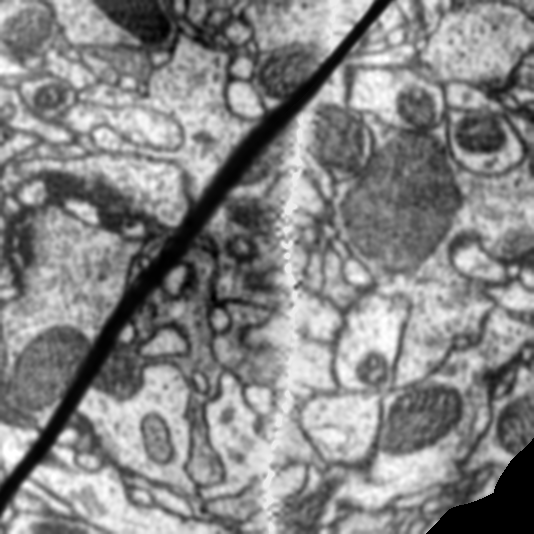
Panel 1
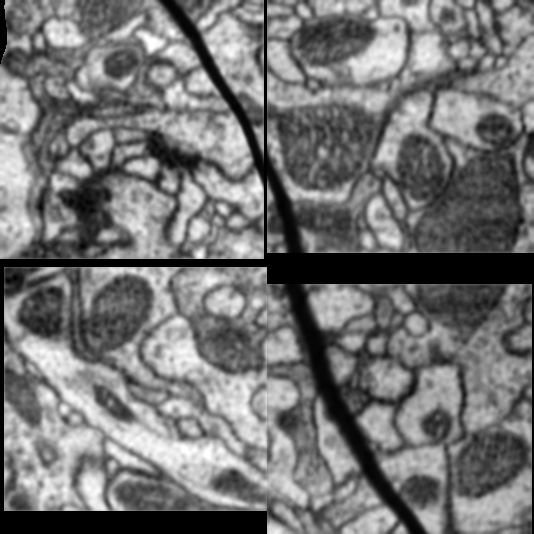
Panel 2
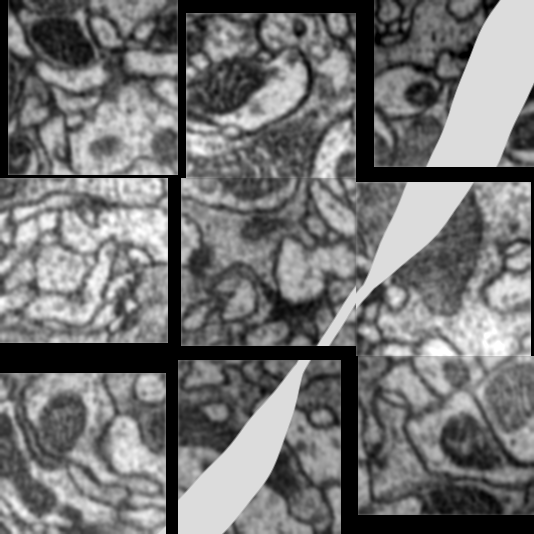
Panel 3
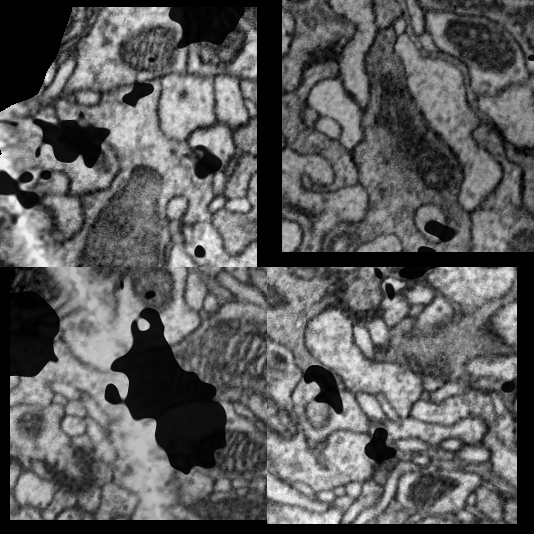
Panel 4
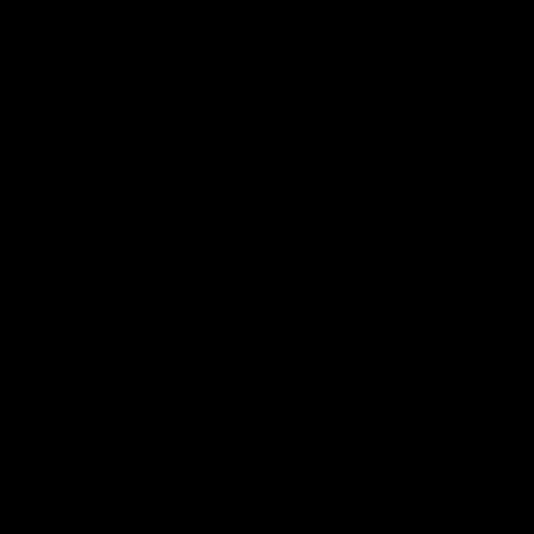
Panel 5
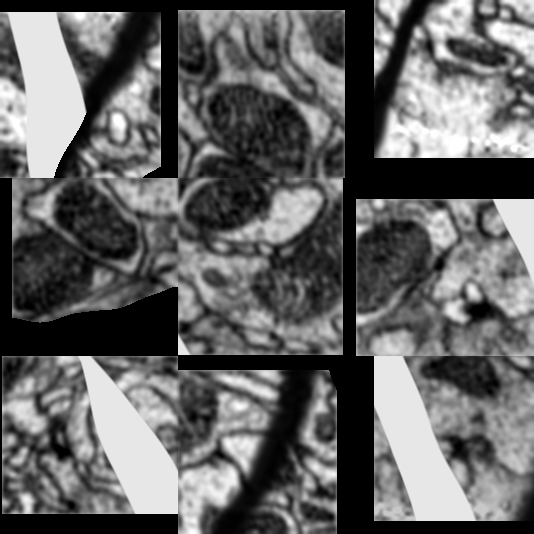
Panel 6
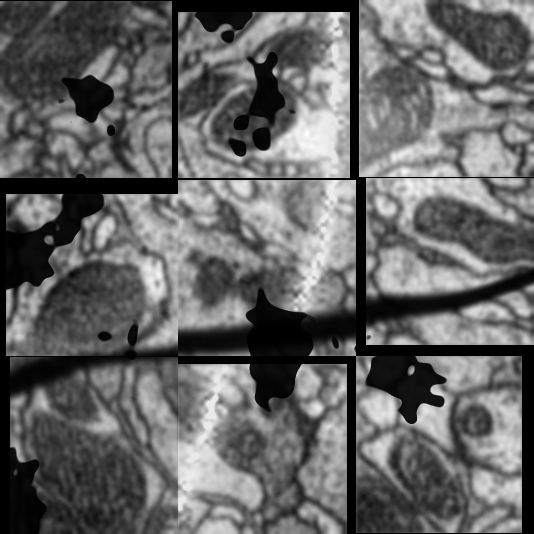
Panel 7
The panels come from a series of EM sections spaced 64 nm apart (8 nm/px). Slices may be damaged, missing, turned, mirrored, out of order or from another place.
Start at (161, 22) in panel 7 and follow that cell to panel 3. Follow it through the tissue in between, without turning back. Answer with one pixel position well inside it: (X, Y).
(104, 30)

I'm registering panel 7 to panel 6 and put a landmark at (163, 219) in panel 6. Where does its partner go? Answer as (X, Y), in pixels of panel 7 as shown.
(480, 477)

